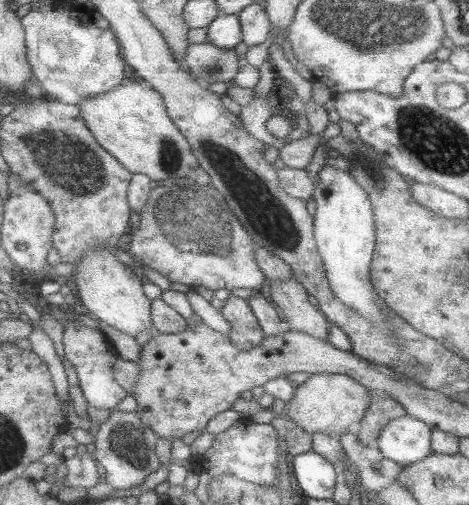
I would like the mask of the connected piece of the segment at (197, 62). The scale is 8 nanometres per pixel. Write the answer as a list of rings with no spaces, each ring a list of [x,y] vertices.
[[[211,42],[191,43],[182,64],[207,89],[213,82],[234,80],[242,69],[239,59],[234,48],[221,48]]]

